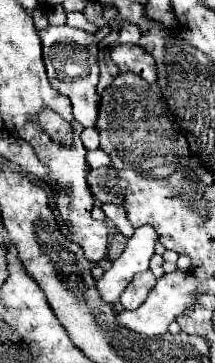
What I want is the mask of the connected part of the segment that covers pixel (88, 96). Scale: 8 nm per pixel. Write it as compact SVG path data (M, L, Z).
M48 25L40 31L44 65L48 71L48 79L54 89L62 95L70 97L74 119L84 127L94 127L98 117L98 93L96 85L100 79L98 69L98 41L92 33L84 29L76 29L70 25Z

